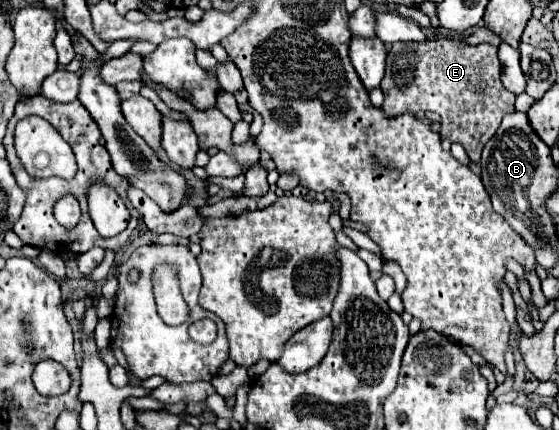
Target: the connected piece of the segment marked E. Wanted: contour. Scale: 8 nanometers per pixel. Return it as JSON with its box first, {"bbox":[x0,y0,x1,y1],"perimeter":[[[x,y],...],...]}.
{"bbox":[381,37,515,163],"perimeter":[[[451,37],[427,43],[393,43],[387,53],[381,91],[385,95],[381,109],[387,117],[407,111],[437,113],[441,117],[439,135],[463,145],[473,163],[481,159],[481,149],[493,137],[501,119],[515,111],[515,93],[507,91],[499,79],[497,49],[489,43],[469,45]]]}

